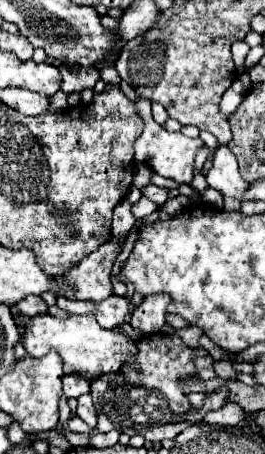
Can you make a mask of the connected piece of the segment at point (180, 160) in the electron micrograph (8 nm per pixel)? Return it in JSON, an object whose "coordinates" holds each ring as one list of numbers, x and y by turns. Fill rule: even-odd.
{"coordinates":[[137,100,135,102,139,116,145,122,145,130,139,136,139,142,135,144,135,158,137,162,147,162,159,176,171,178,179,184,189,184,193,180,193,170,195,170,195,156,197,152,205,146,201,138,187,138,181,132,169,132,163,126,159,126,153,116,151,116,151,102,149,100]]}

